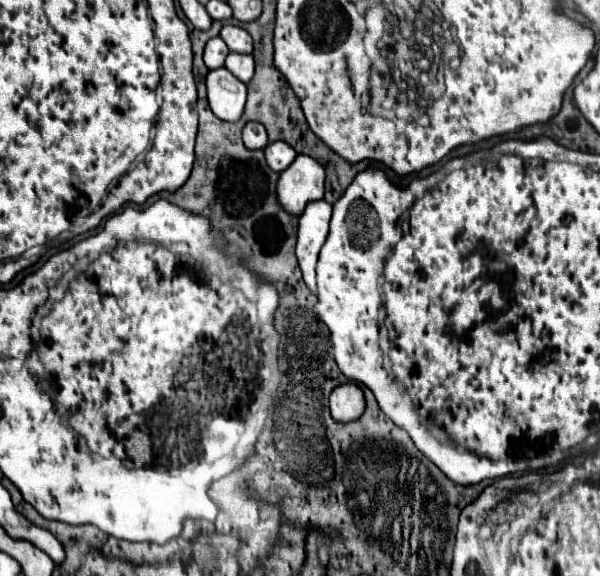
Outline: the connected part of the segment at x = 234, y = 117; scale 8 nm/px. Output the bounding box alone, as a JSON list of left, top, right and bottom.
[208,67,246,121]

